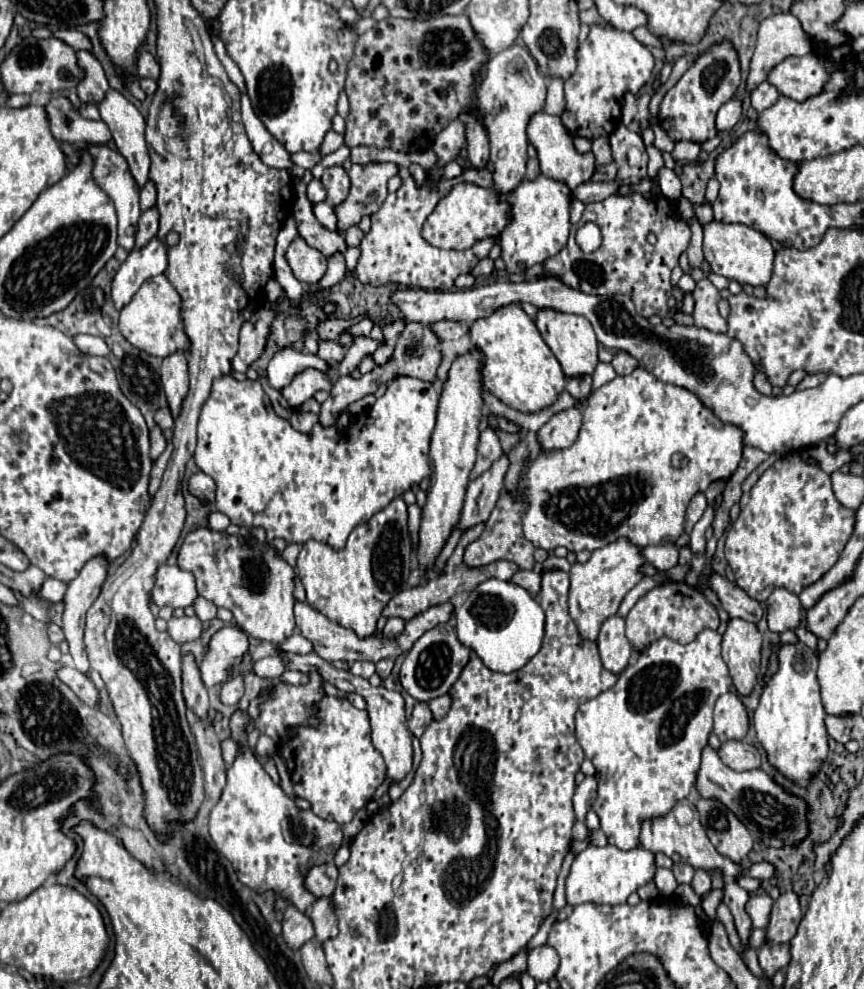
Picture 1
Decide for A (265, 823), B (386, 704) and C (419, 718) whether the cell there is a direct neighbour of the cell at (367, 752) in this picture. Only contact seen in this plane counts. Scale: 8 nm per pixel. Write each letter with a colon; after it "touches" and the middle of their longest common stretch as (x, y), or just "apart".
A: touches (325, 818)
B: touches (374, 746)
C: apart

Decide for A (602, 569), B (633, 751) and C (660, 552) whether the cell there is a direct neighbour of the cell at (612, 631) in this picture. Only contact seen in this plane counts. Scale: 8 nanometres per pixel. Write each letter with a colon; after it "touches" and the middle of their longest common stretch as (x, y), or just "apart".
A: touches (602, 625)
B: touches (626, 667)
C: apart

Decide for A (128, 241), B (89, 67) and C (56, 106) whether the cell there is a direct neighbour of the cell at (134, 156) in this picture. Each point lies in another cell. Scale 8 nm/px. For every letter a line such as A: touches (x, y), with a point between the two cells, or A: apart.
A: touches (128, 168)
B: touches (104, 95)
C: touches (106, 126)

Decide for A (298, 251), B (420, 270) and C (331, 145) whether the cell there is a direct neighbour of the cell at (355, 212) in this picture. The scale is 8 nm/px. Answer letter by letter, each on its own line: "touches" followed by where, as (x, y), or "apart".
A: apart
B: touches (380, 205)
C: apart

